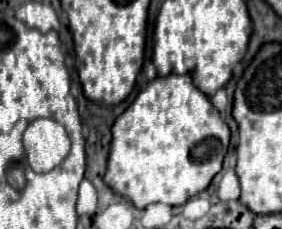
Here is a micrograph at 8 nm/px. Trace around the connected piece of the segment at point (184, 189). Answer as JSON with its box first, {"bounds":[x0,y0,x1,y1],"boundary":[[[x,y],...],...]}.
{"bounds":[103,74,229,208],"boundary":[[[169,74],[165,78],[155,78],[153,82],[149,82],[147,88],[137,94],[133,104],[115,120],[111,154],[103,180],[115,192],[129,198],[137,208],[147,208],[155,202],[181,206],[189,198],[207,190],[213,176],[221,170],[227,150],[229,126],[223,122],[211,100],[193,84],[193,78],[189,74]]]}

